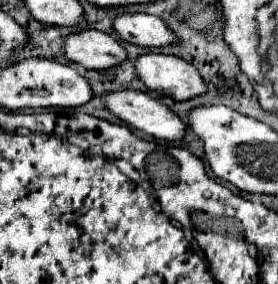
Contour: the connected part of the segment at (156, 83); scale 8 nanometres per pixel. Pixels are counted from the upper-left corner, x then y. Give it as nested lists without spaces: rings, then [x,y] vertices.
[[[148,53],[138,57],[136,69],[150,91],[174,101],[186,101],[206,93],[206,83],[202,75],[198,75],[198,69],[180,57]]]

